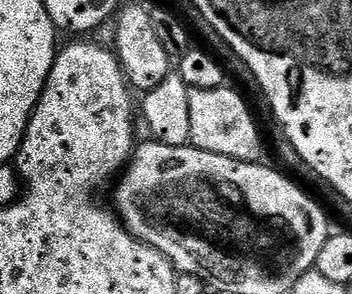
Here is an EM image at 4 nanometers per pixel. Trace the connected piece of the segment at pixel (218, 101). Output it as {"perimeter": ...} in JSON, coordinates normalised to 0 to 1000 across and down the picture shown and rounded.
{"perimeter":[[[656,293],[574,306],[537,299],[540,320],[540,490],[563,510],[597,510],[597,524],[631,524],[642,537],[727,551],[741,541],[750,490],[739,480],[739,435],[705,371],[705,354]]]}

